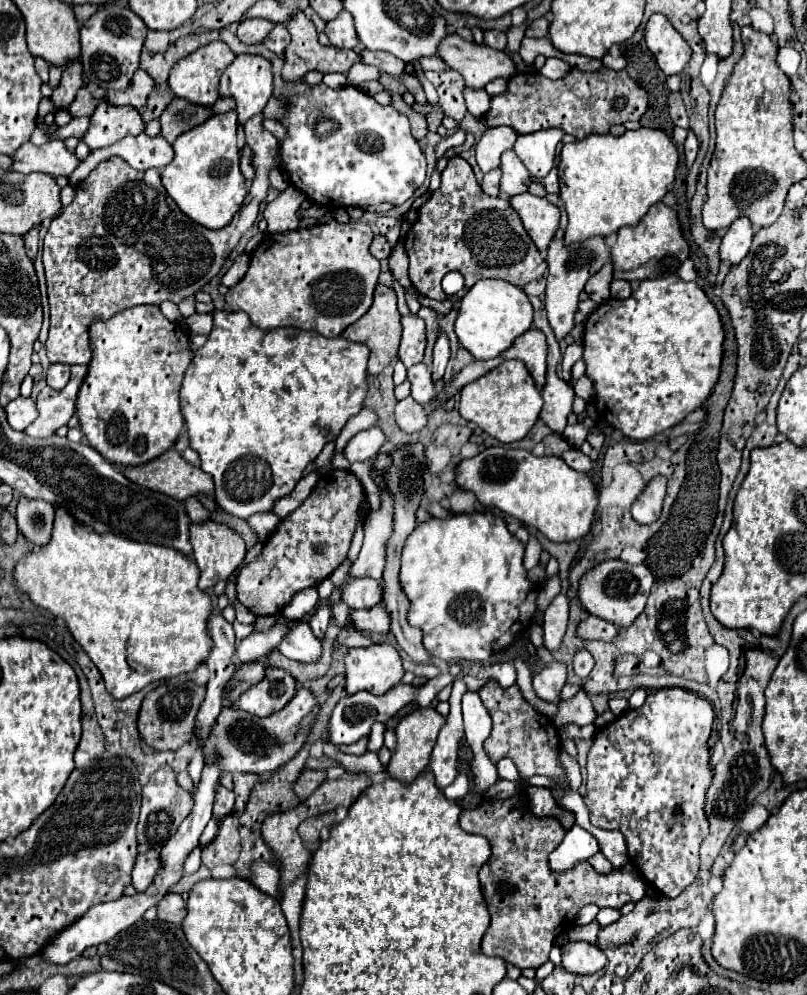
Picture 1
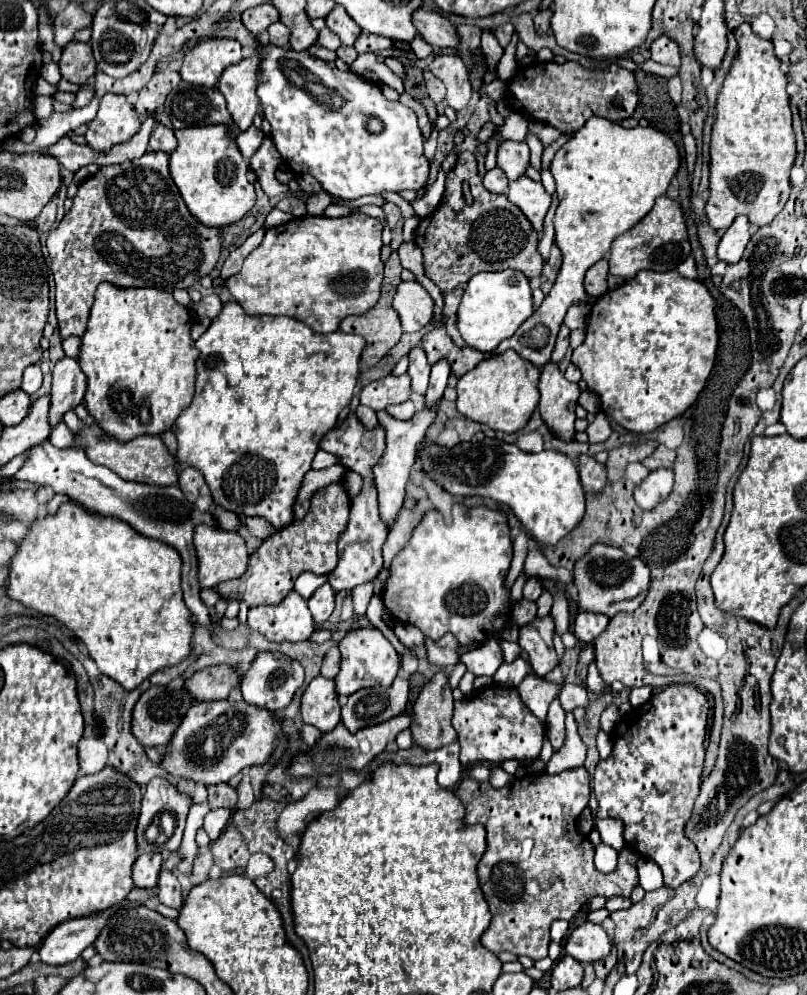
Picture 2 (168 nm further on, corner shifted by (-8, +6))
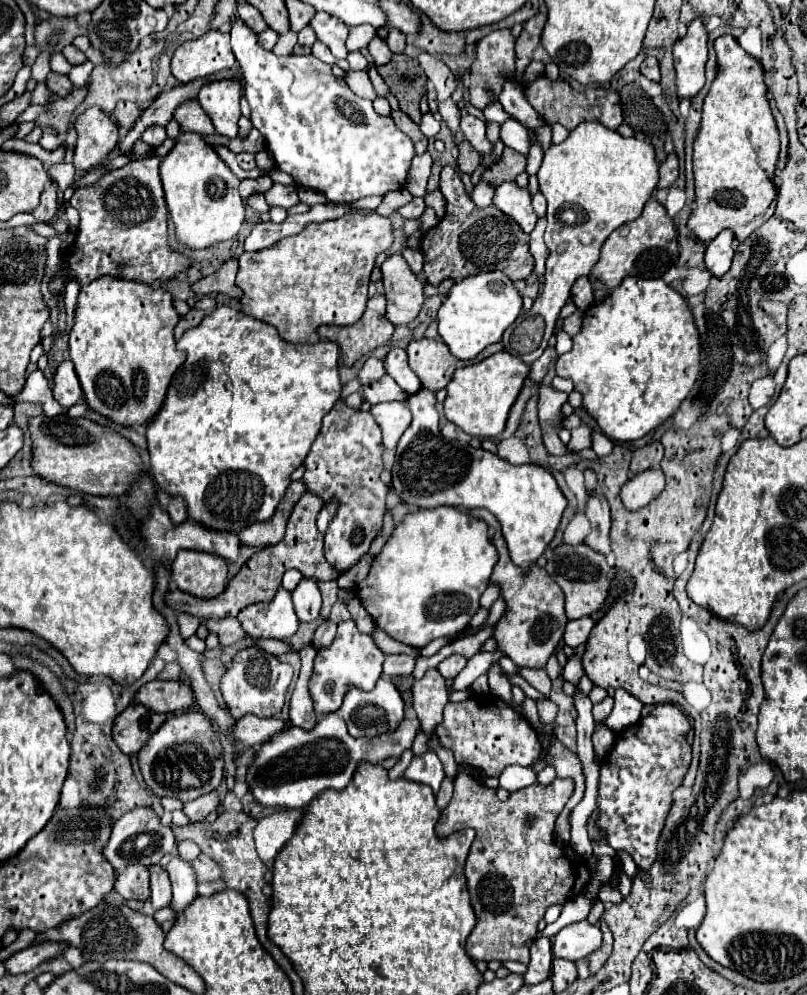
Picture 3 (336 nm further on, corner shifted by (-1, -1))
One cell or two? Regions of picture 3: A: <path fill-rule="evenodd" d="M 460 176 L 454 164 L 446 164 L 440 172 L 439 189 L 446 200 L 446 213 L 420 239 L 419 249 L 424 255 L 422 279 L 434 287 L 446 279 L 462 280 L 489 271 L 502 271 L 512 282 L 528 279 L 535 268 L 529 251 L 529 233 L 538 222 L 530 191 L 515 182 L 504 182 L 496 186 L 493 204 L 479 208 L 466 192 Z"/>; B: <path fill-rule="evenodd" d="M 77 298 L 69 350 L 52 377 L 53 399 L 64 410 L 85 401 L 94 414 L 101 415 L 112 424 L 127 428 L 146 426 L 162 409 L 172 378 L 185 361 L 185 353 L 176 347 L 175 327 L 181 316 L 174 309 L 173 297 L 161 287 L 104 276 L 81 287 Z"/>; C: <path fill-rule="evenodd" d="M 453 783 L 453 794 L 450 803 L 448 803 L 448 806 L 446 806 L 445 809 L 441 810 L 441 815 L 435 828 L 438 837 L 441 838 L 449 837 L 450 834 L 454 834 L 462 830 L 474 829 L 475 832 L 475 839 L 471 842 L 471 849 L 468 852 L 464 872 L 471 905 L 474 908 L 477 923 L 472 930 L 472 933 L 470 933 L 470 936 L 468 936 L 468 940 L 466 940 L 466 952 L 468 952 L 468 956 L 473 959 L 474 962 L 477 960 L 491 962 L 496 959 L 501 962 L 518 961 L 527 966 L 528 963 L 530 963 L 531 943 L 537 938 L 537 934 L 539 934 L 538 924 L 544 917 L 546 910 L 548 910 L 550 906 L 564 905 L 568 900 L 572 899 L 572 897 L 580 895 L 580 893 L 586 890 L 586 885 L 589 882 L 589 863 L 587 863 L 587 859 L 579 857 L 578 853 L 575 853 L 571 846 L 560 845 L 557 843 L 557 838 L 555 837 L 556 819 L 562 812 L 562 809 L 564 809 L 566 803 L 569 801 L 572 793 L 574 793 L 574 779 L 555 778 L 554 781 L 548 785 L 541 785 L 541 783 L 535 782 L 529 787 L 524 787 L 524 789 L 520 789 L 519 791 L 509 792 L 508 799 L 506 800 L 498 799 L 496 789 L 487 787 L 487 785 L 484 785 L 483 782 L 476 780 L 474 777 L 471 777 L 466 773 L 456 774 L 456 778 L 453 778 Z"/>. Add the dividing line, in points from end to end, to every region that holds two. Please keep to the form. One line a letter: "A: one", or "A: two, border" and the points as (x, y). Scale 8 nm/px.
A: two, border (492, 204), (508, 215), (528, 234)
B: two, border (67, 355), (73, 364), (81, 387), (83, 400)
C: one

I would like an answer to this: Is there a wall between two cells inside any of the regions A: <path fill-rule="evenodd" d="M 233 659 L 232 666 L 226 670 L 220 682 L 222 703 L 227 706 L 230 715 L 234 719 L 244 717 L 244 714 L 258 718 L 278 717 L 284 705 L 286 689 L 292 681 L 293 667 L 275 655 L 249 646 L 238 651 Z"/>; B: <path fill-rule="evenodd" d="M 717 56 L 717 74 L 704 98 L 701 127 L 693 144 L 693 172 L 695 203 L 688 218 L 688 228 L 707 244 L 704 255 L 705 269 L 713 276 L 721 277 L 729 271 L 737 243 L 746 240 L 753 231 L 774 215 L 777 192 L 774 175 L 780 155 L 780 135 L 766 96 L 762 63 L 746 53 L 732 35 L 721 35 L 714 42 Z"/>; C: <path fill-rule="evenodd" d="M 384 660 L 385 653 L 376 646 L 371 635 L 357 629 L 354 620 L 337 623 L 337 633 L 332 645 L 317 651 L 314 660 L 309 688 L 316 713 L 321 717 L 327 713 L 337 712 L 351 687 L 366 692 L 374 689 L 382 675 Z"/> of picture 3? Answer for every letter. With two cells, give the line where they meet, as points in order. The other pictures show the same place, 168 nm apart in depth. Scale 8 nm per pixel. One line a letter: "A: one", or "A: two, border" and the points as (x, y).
A: one
B: two, border (738, 242), (733, 232), (729, 228), (724, 228), (707, 244)
C: one

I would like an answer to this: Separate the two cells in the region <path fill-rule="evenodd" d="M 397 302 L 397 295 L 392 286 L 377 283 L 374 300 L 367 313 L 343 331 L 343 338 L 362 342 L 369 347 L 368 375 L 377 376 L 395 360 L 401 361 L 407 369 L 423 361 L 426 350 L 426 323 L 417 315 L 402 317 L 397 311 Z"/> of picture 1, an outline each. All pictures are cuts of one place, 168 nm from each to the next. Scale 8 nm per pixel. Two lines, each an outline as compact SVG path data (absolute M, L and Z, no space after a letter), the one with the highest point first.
M377 283L374 300L367 313L343 331L343 338L353 342L362 342L369 347L368 375L377 376L392 361L395 362L398 359L398 349L402 338L402 316L397 311L397 302L397 295L392 286Z
M417 315L402 317L402 338L398 349L398 361L411 368L422 363L426 350L426 326Z

